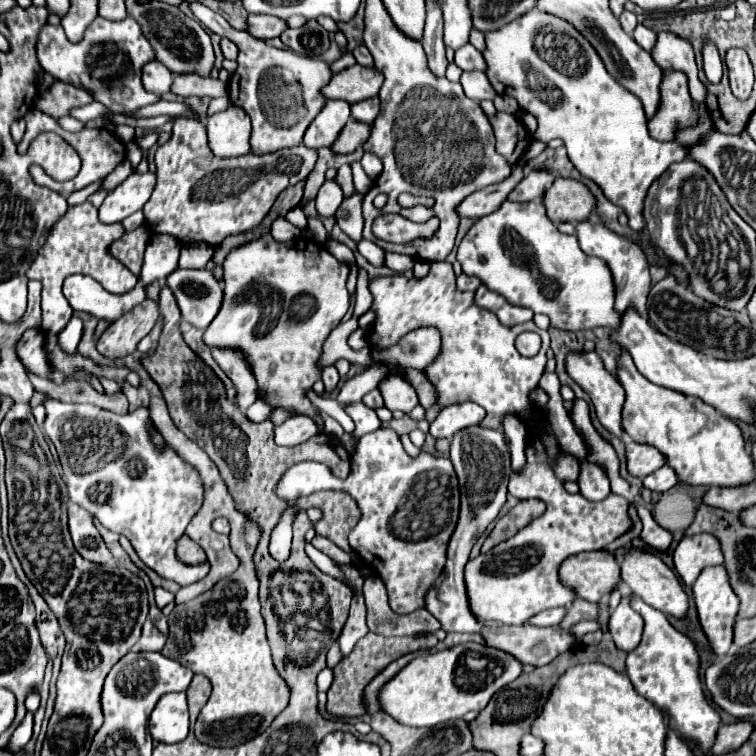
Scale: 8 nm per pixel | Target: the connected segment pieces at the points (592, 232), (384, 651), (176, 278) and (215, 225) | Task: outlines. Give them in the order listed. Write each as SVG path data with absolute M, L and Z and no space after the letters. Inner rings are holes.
M580 222L578 224L578 242L580 248L590 254L590 256L598 256L602 258L614 278L614 288L616 288L616 302L614 308L624 314L628 310L628 304L636 304L636 310L640 312L640 316L644 316L644 320L648 320L648 310L646 310L646 296L650 292L650 274L648 274L648 262L644 252L628 242L626 238L618 236L616 232L612 232L610 228L606 228L604 224L594 224L594 222Z
M368 632L364 638L360 638L356 642L354 650L334 666L334 682L332 682L330 690L328 690L326 710L332 716L362 716L364 714L362 690L384 666L388 666L392 660L396 660L396 658L408 654L408 652L426 650L426 648L432 648L436 644L438 644L438 640L436 640L434 634L428 634L428 636L404 636L404 638L384 638L384 636Z
M176 268L172 276L168 276L166 286L172 288L176 302L182 310L182 318L202 330L218 314L222 302L222 286L212 276L210 270L184 270Z
M176 118L170 140L156 150L156 188L152 192L152 198L144 206L146 224L152 232L172 234L180 242L206 242L210 246L218 246L228 236L236 236L256 228L284 188L294 186L310 176L316 160L318 152L304 144L264 156L246 154L240 158L216 158L208 148L206 126L196 118Z

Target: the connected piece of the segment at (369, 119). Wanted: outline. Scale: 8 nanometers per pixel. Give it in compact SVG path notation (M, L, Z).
M368 98L368 100L352 104L350 108L352 108L352 118L356 118L360 122L366 122L366 124L372 124L374 118L378 116L380 100L378 98Z

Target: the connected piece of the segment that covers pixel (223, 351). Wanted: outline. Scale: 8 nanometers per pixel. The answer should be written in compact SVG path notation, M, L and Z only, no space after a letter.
M216 348L216 352L212 352L216 364L226 372L226 376L232 380L234 388L236 388L236 404L240 410L246 410L256 398L258 398L258 388L256 388L256 380L252 370L248 368L248 362L244 358L244 354L240 354L238 350L230 350L230 348Z

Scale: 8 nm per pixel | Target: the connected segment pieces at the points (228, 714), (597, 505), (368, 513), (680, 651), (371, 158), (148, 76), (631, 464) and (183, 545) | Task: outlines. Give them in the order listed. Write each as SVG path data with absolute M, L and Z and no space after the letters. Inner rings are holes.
M152 398L150 420L154 422L166 444L198 472L204 486L204 502L212 502L212 508L220 508L222 514L218 516L226 516L232 524L230 548L240 558L240 568L232 576L216 582L212 590L200 594L190 602L174 606L168 616L170 634L162 654L184 664L194 674L206 676L212 684L210 700L196 720L196 738L202 744L218 748L238 746L262 734L288 704L288 686L272 664L264 618L260 614L258 602L258 578L254 574L252 554L258 544L260 532L256 524L252 524L236 510L234 500L228 494L228 488L208 454L174 426L162 398Z
M526 448L528 464L522 474L512 474L508 492L517 499L539 499L546 502L546 512L522 528L516 536L500 542L490 552L482 552L468 560L464 568L464 582L468 592L468 604L482 624L524 624L530 616L572 604L574 592L560 584L560 562L582 550L600 550L620 534L624 534L632 522L628 518L628 500L610 494L602 502L590 502L584 496L568 494L550 468L536 460L534 450Z
M380 426L376 432L366 434L358 440L356 452L352 454L352 472L346 480L340 479L340 484L330 490L348 492L356 498L362 518L356 528L350 532L348 542L350 548L366 562L370 568L380 574L386 584L390 608L398 614L408 614L420 606L424 606L426 590L436 582L440 570L446 560L446 544L452 536L452 530L458 520L460 494L458 480L452 468L450 458L432 456L422 452L418 458L410 458L400 442L400 436L390 426Z
M630 596L630 604L632 608L636 608L636 612L640 612L646 622L646 636L642 636L640 646L632 650L626 658L626 672L634 688L644 698L652 700L658 708L668 710L668 714L672 716L672 722L668 726L672 730L676 730L682 738L696 742L702 754L710 754L710 746L720 726L720 716L708 704L702 692L702 684L698 678L698 654L692 640L678 632L660 610L650 608L640 598Z
M366 152L366 154L362 156L360 164L362 164L364 172L366 172L372 180L376 180L376 176L380 176L380 172L382 172L382 162L380 162L380 158L374 156L374 154L368 154L368 152Z
M148 62L142 68L142 84L152 94L158 94L158 96L166 94L170 90L172 78L174 78L172 72L160 62Z
M632 440L626 442L626 468L628 468L630 476L644 478L664 464L666 464L666 460L656 448L646 446L646 444L638 444Z
M182 536L182 538L178 540L176 554L178 554L178 556L184 556L184 562L186 562L186 564L192 564L192 554L202 554L202 548L200 548L196 542L192 542L192 538Z

